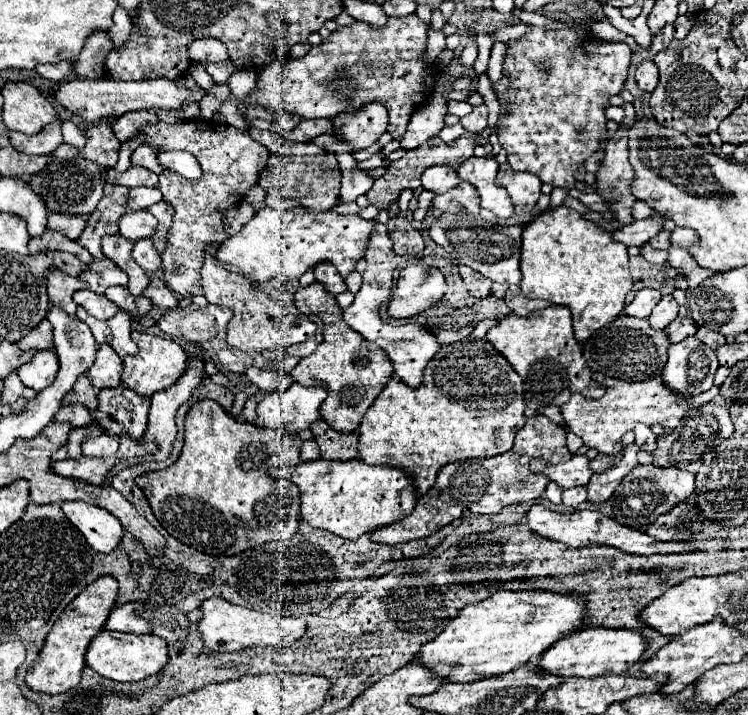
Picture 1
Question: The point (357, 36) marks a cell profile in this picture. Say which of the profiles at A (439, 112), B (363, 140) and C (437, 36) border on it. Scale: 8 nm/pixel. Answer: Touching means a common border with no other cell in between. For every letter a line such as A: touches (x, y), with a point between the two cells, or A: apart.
A: touches (413, 113)
B: touches (362, 108)
C: touches (426, 46)

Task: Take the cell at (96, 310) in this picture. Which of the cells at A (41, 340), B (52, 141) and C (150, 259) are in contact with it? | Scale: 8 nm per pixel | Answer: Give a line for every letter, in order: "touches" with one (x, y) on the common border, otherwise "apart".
A: apart
B: apart
C: apart

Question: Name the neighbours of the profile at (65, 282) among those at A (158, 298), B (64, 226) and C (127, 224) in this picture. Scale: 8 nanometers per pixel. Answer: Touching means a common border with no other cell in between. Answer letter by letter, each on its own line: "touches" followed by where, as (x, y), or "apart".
A: apart
B: apart
C: apart

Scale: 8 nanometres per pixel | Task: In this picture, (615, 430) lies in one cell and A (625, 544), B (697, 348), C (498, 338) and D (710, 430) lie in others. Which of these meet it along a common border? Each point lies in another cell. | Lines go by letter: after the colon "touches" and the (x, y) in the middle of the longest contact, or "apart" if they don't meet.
A: apart
B: touches (673, 391)
C: touches (584, 396)
D: touches (682, 418)

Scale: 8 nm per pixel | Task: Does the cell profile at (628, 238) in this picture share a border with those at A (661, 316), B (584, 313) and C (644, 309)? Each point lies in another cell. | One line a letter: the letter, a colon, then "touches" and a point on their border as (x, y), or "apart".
A: apart
B: touches (618, 241)
C: apart

